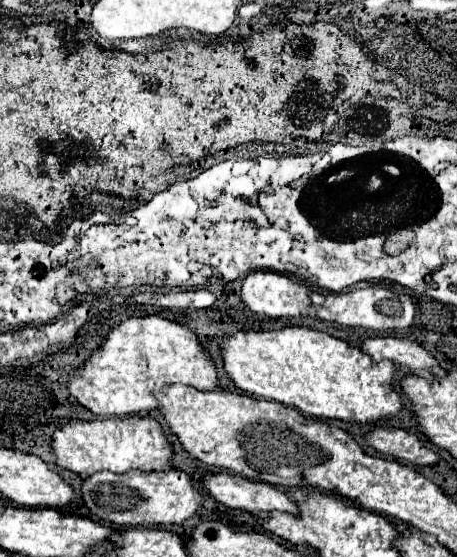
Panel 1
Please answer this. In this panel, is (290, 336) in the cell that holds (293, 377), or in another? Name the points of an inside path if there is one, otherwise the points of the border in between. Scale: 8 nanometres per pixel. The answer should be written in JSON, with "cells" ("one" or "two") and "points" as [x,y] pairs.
{"cells":"one","points":[[296,372]]}

